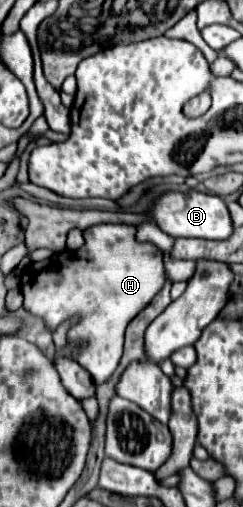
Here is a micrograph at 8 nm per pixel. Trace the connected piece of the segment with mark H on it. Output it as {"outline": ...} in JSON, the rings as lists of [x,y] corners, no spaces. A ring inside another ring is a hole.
{"outline":[[[96,224],[86,228],[84,232],[84,244],[78,250],[64,250],[54,253],[50,259],[53,262],[49,268],[42,268],[40,272],[31,275],[30,284],[22,284],[23,308],[36,318],[44,320],[44,326],[54,332],[62,322],[66,322],[72,316],[78,316],[78,322],[70,326],[68,330],[68,348],[72,358],[84,366],[94,384],[106,382],[110,374],[116,370],[118,360],[122,356],[122,344],[124,344],[124,330],[130,324],[130,320],[144,310],[154,296],[162,290],[166,274],[162,266],[162,250],[154,246],[152,242],[140,242],[136,240],[136,226],[130,224]]]}

